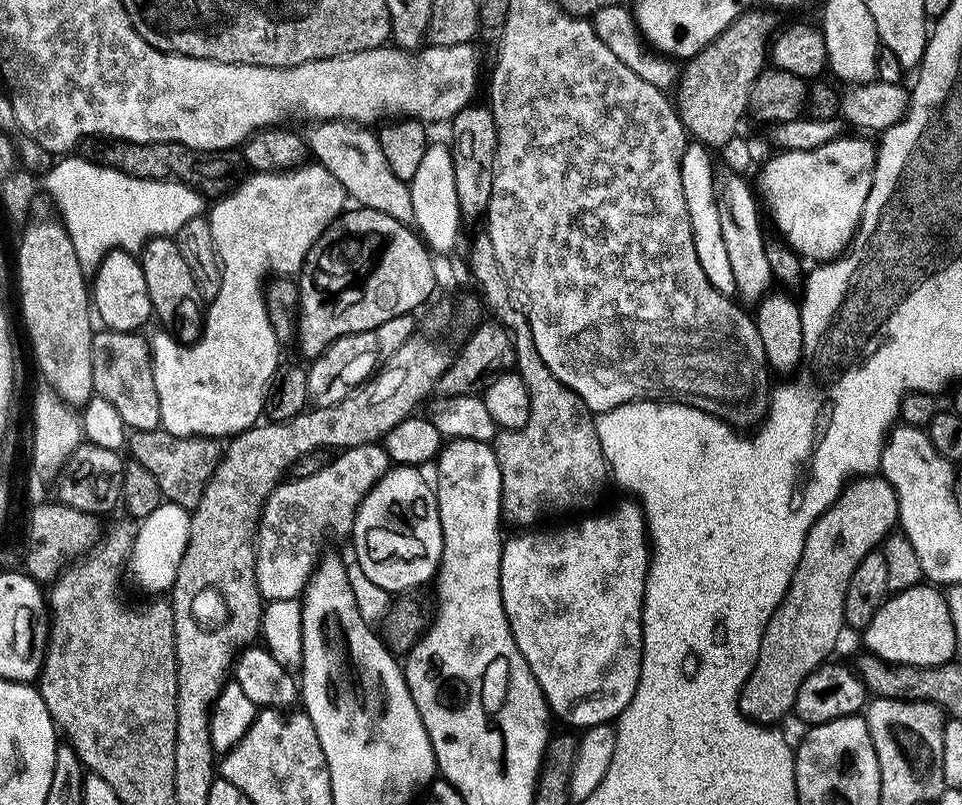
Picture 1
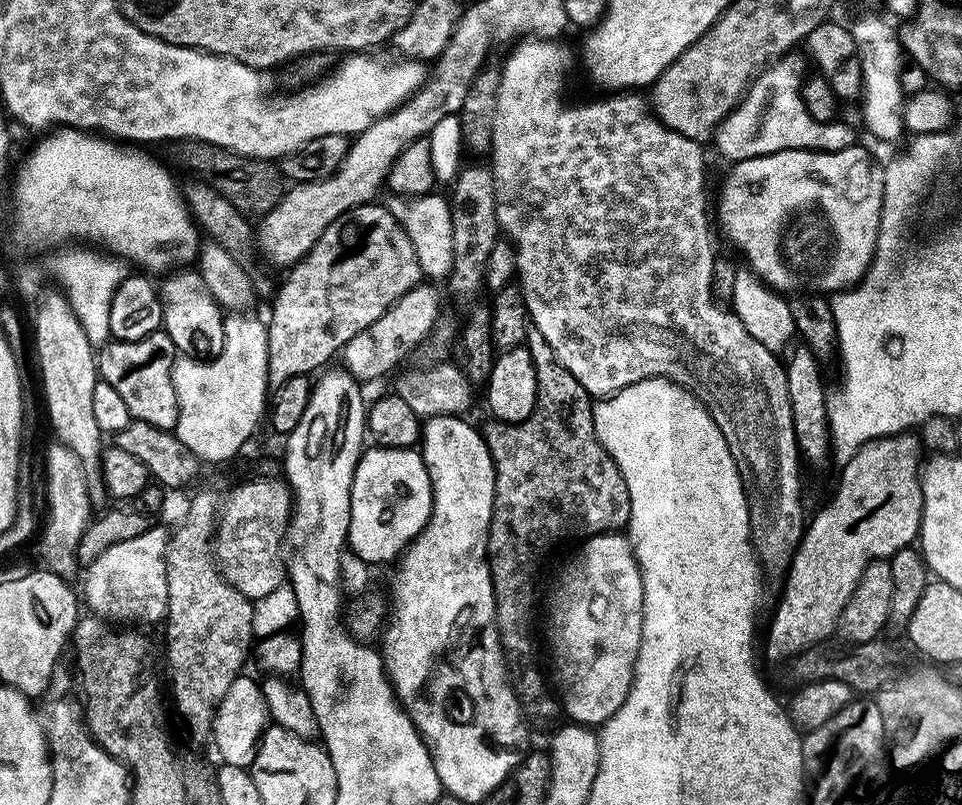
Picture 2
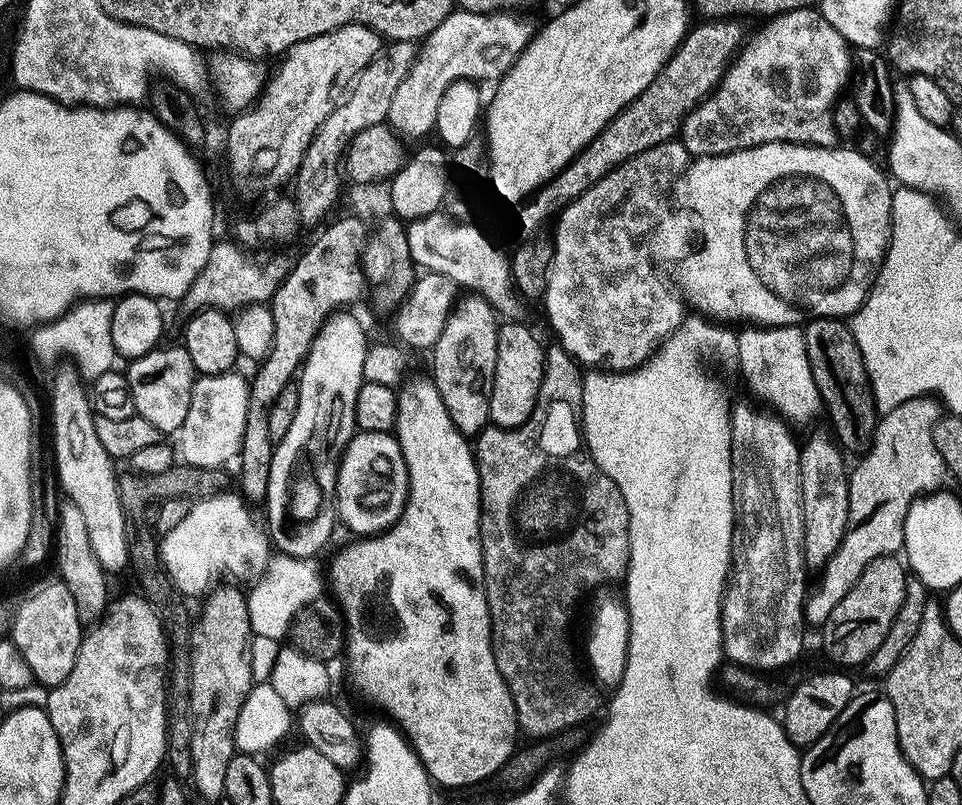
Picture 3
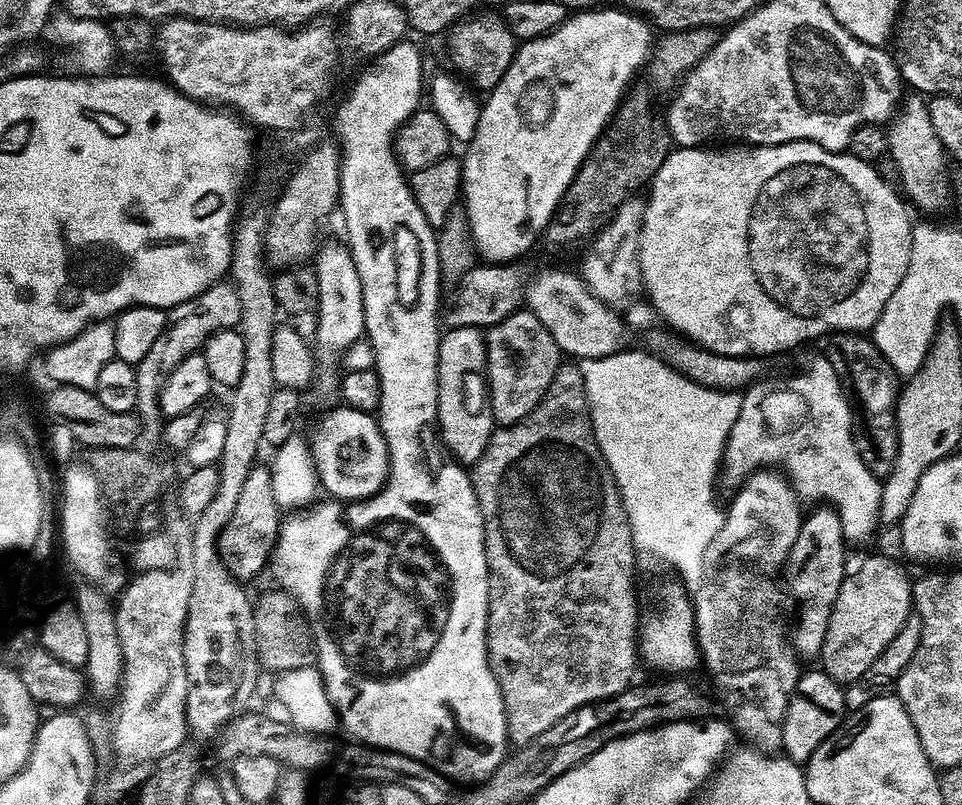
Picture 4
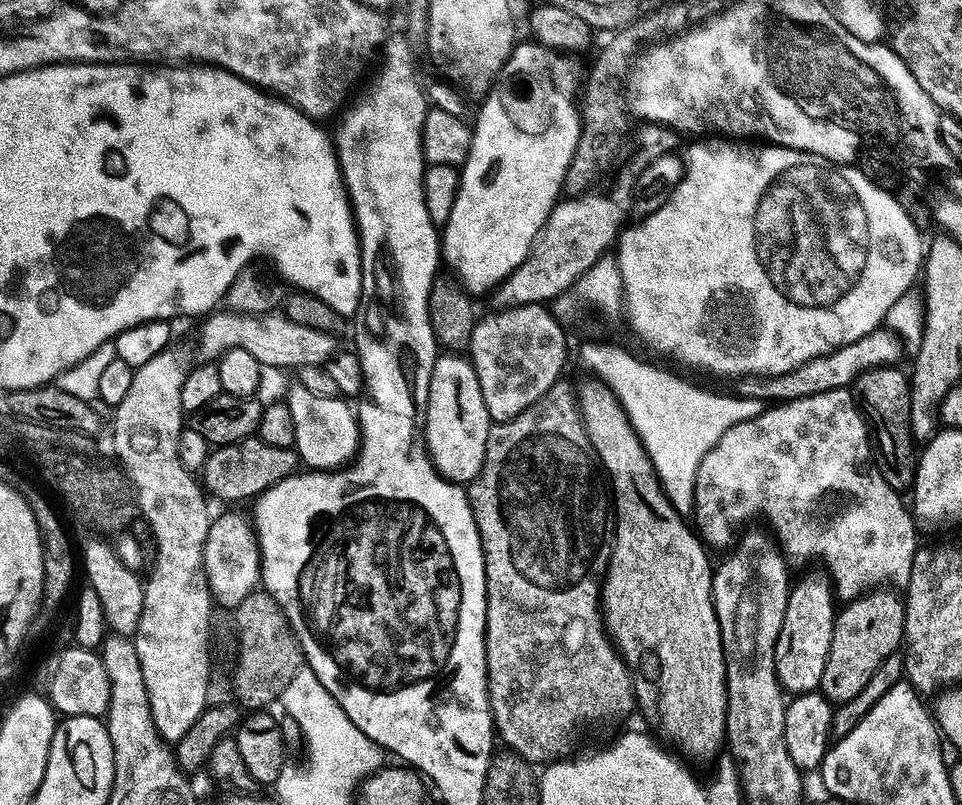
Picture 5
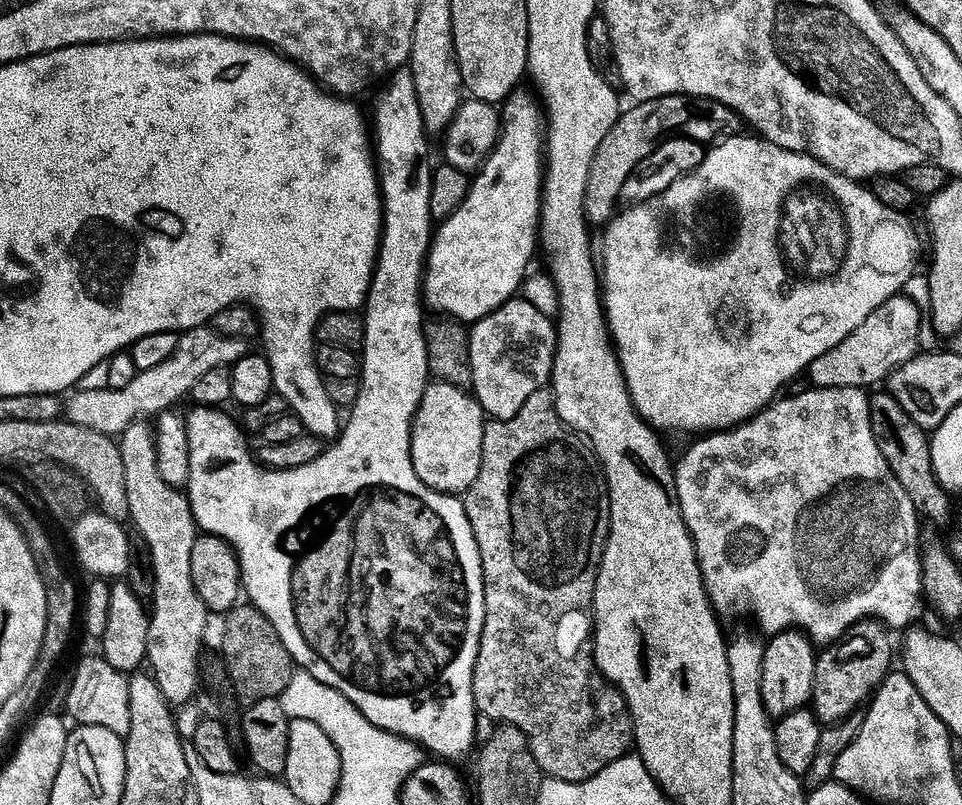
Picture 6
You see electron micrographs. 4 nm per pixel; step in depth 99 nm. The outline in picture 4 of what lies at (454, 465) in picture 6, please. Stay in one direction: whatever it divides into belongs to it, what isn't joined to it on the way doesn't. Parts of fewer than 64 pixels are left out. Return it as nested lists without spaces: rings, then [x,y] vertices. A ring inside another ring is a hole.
[[[453,328],[443,333],[440,341],[440,369],[438,370],[438,431],[444,447],[459,464],[475,466],[486,454],[490,438],[497,431],[496,417],[492,414],[492,402],[488,394],[488,341],[479,328]]]

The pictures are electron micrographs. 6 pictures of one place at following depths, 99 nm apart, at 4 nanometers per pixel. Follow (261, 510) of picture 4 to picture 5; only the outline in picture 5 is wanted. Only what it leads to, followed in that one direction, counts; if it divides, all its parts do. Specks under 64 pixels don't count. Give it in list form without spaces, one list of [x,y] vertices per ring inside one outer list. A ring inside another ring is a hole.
[[[228,510],[225,516],[217,515],[210,526],[210,534],[206,538],[204,551],[204,569],[208,579],[208,589],[212,592],[213,601],[228,610],[235,610],[250,598],[261,587],[264,578],[264,559],[260,553],[260,540],[256,537],[256,529],[240,510]]]

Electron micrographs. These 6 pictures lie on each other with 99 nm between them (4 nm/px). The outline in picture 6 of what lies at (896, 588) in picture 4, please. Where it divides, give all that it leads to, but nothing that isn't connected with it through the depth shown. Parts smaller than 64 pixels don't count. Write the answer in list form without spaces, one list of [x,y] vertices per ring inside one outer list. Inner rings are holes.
[[[861,621],[852,637],[819,653],[810,704],[821,725],[839,724],[859,711],[890,674],[892,642],[888,635],[889,629],[881,621]]]

